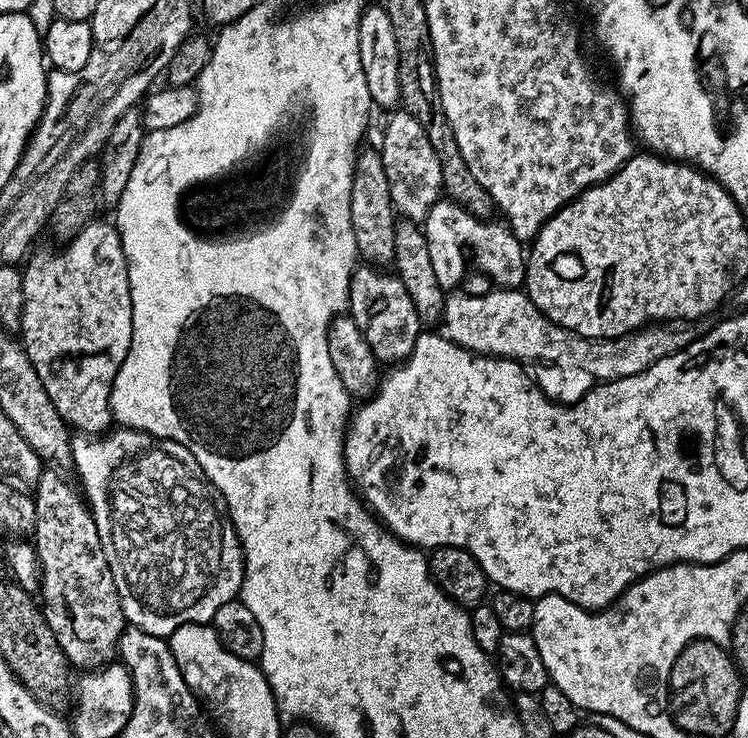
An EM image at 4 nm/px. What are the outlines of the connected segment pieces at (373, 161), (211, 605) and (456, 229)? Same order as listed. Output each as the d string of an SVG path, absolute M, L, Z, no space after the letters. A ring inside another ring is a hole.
M361 147L356 154L356 165L350 182L350 222L354 226L354 242L359 259L365 265L381 270L394 265L394 230L398 213L392 207L390 182L382 166L379 147Z
M116 431L111 435L73 435L71 463L76 464L82 494L100 527L98 538L104 549L110 549L108 565L125 621L146 630L146 634L165 638L183 624L209 623L221 606L239 597L244 581L244 551L228 517L224 496L206 478L186 446L173 440L157 440L148 432ZM112 452L128 452L113 472Z
M447 198L437 200L422 221L424 237L430 246L430 263L434 266L434 274L438 282L446 290L457 287L456 284L464 276L464 251L469 248L476 264L493 280L493 285L500 288L519 289L524 282L528 269L525 245L508 227L507 223L491 224L488 218L470 214L465 208L459 208Z

